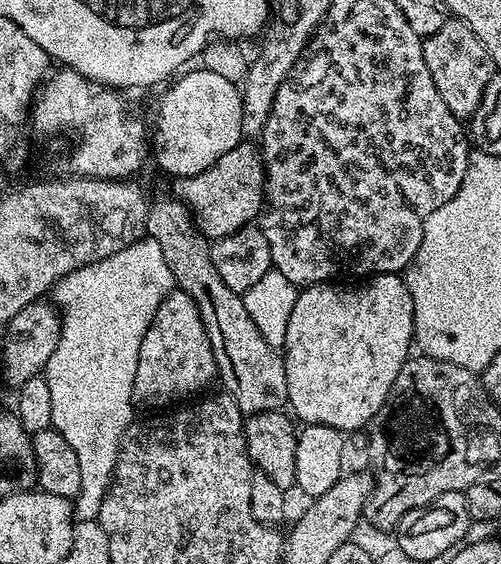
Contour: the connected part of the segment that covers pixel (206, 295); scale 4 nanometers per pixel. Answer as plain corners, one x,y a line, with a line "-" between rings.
179,198
171,199
148,204
146,232
162,246
162,258
166,258
166,266
170,266
175,287
194,298
194,306
200,311
214,350
218,380
224,383
223,391
234,398
245,417
283,409
288,404
283,355
258,334
258,326
254,326
250,314
246,314
243,295
230,290
230,286
222,282
218,270
214,270
210,241
200,233
188,205

